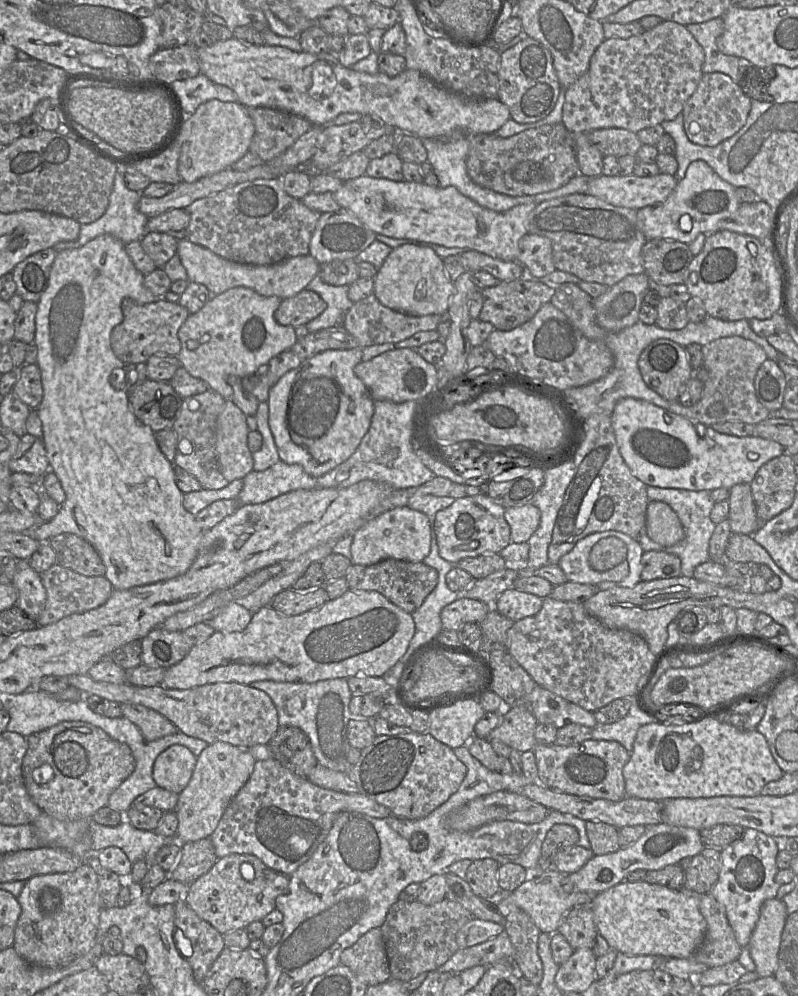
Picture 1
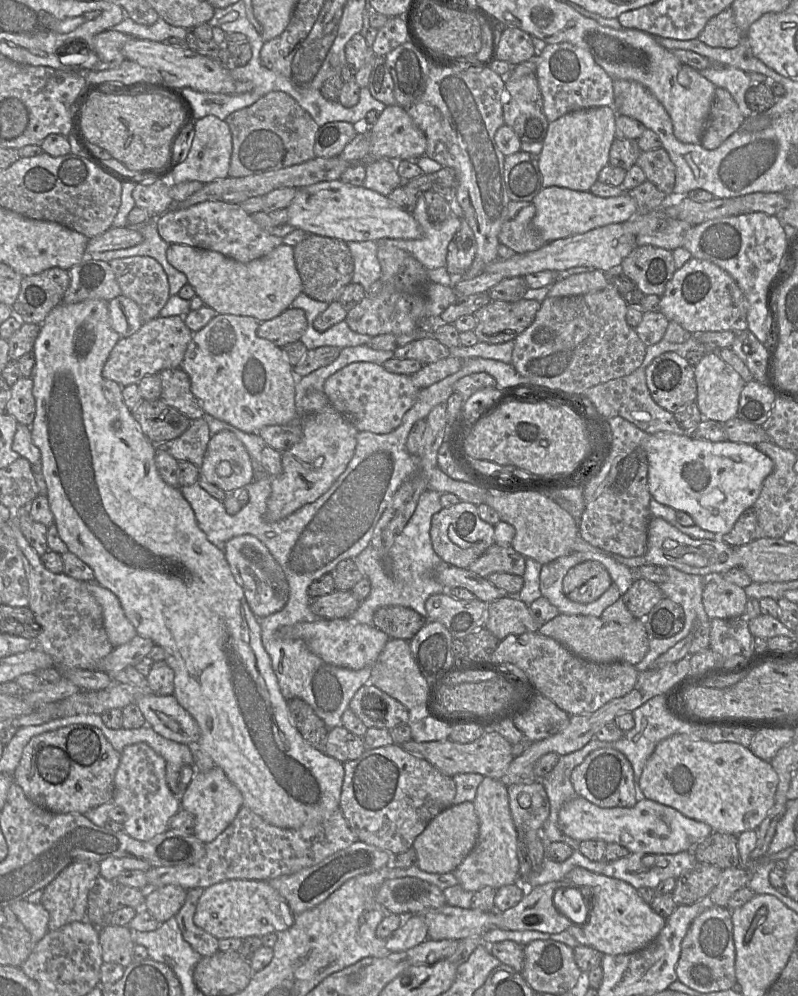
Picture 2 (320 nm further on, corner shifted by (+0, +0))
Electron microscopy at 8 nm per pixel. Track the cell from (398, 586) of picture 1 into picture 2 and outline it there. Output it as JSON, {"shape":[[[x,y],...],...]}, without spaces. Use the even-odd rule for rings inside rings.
{"shape":[[[384,606],[376,610],[373,625],[390,639],[411,640],[425,624],[425,618],[411,608]]]}

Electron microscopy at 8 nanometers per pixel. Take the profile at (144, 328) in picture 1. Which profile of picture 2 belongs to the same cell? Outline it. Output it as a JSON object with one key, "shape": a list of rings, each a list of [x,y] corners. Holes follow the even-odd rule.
{"shape":[[[158,316],[144,322],[137,332],[120,338],[114,345],[103,366],[102,376],[123,388],[138,384],[147,375],[158,374],[168,368],[180,368],[193,334],[182,316]]]}

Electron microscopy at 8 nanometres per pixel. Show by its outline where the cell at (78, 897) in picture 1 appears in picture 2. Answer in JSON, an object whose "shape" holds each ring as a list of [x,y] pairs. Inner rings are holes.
{"shape":[[[91,860],[76,861],[43,889],[41,904],[49,913],[48,930],[57,930],[75,921],[84,921],[87,916],[88,896],[95,880],[100,875],[100,863]]]}

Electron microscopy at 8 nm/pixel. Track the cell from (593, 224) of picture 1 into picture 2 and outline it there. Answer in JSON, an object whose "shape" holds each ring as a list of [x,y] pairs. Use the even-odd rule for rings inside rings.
{"shape":[[[511,201],[498,235],[499,242],[516,253],[535,251],[546,242],[533,224],[535,206],[532,201]]]}

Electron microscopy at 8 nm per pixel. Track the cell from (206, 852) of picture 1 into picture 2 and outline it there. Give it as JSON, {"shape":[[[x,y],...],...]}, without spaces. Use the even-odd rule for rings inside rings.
{"shape":[[[166,885],[159,888],[149,888],[146,891],[143,908],[157,921],[164,923],[184,905],[187,890],[178,885]]]}

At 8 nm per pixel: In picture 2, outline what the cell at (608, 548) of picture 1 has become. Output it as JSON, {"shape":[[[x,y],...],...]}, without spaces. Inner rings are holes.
{"shape":[[[589,560],[572,567],[562,582],[564,595],[571,601],[587,604],[600,598],[612,584],[606,568],[598,561]]]}

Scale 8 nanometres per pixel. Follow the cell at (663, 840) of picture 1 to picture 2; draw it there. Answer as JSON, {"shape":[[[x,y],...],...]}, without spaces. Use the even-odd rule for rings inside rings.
{"shape":[[[560,880],[527,888],[523,899],[514,907],[500,913],[500,929],[512,931],[539,931],[558,934],[573,923],[558,912],[554,893],[561,887],[571,887]]]}

